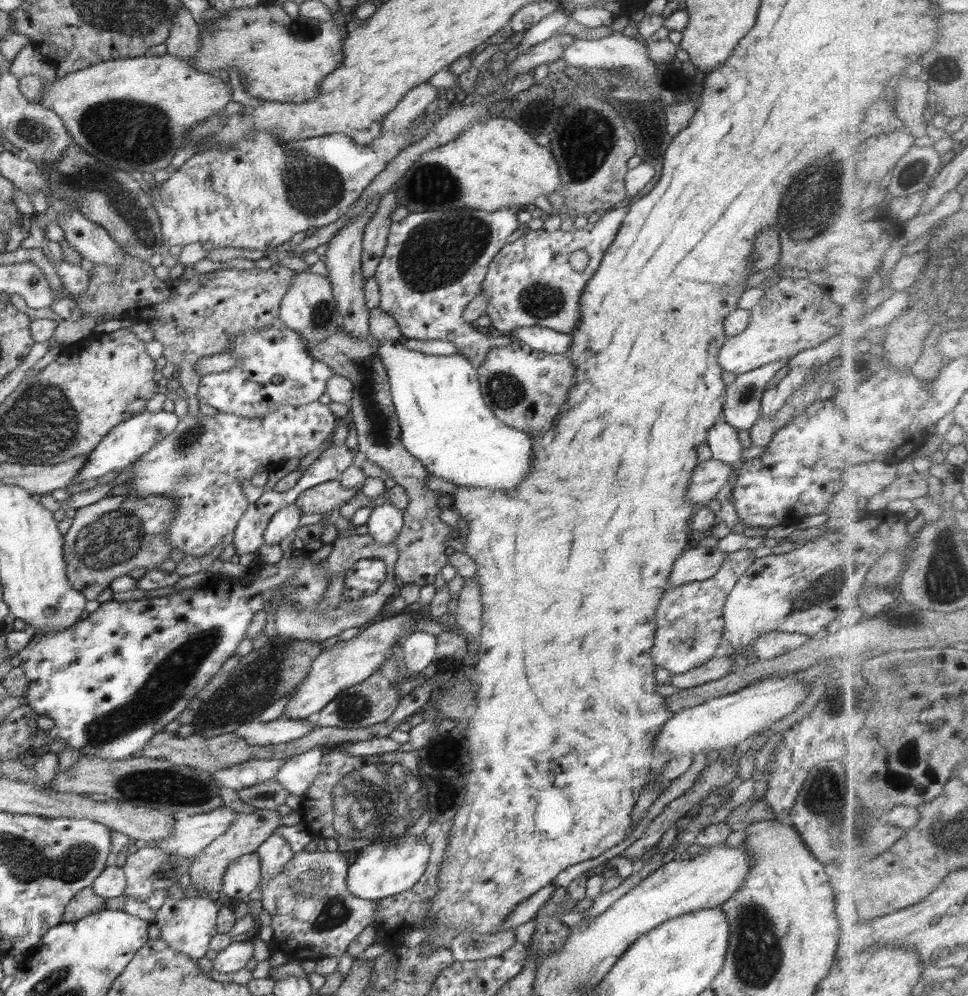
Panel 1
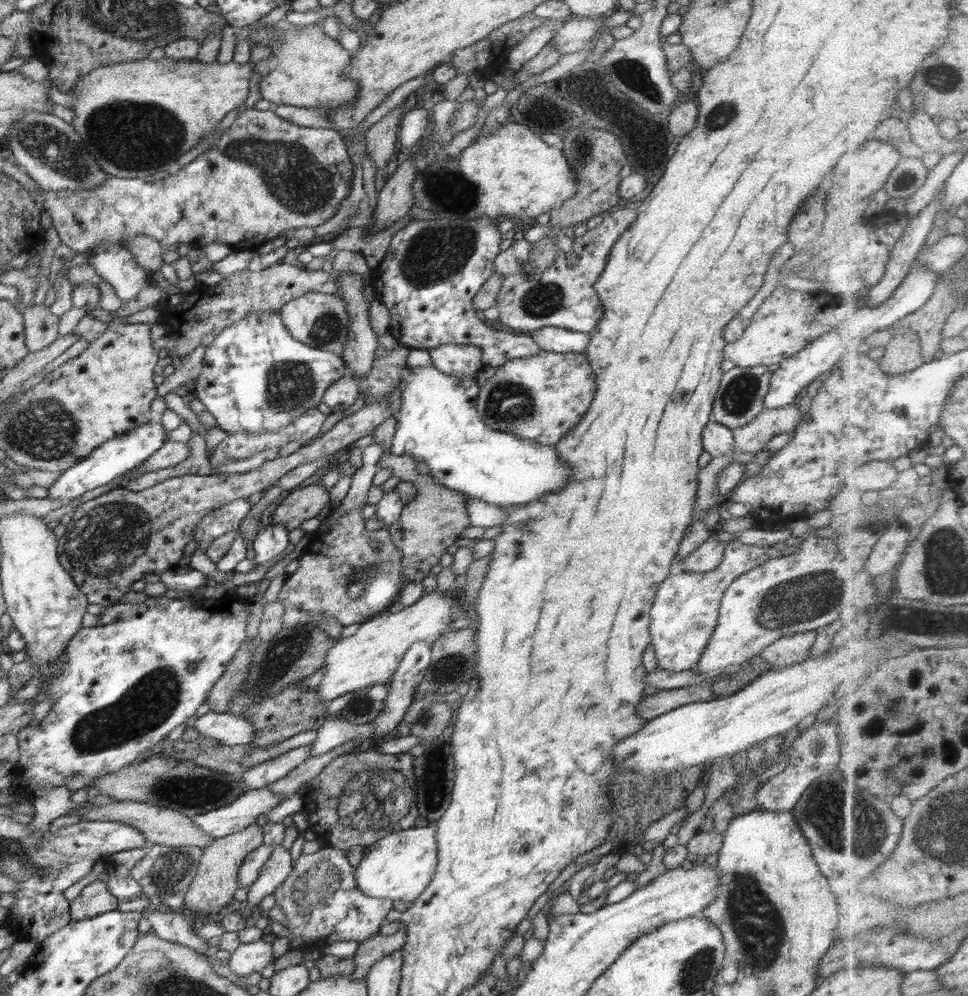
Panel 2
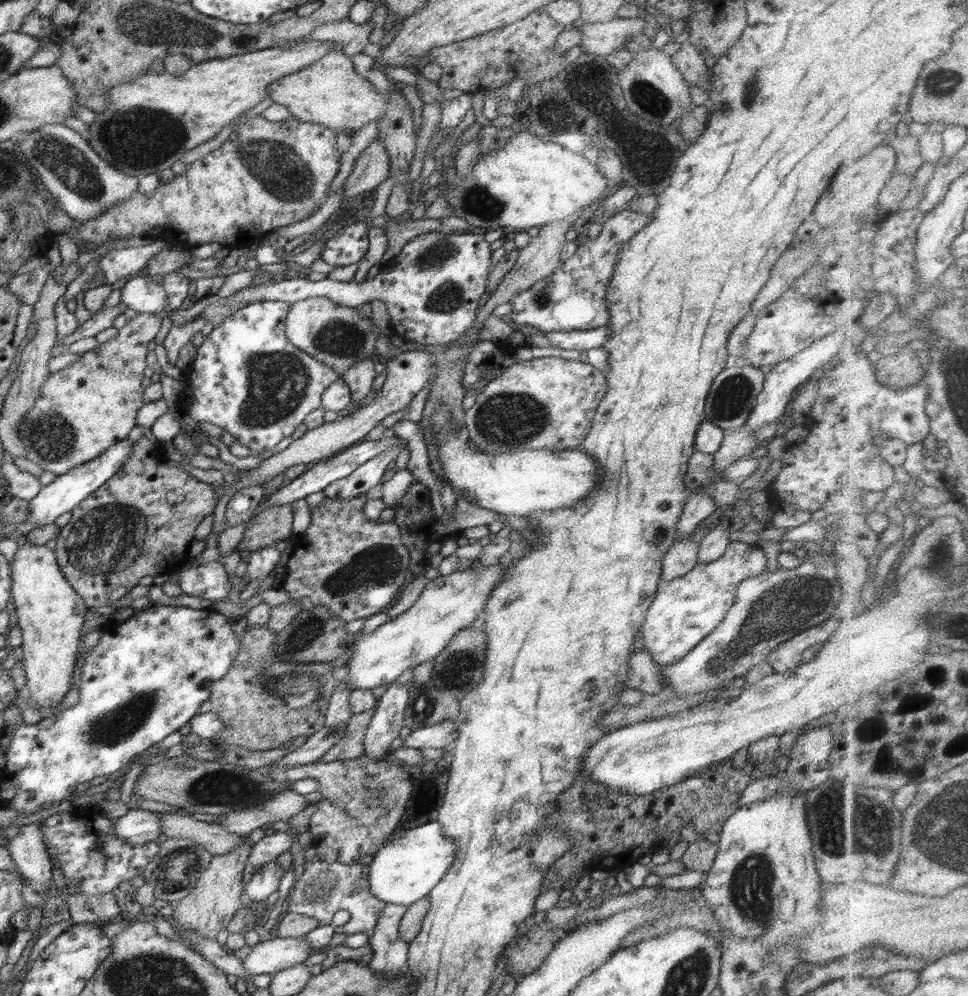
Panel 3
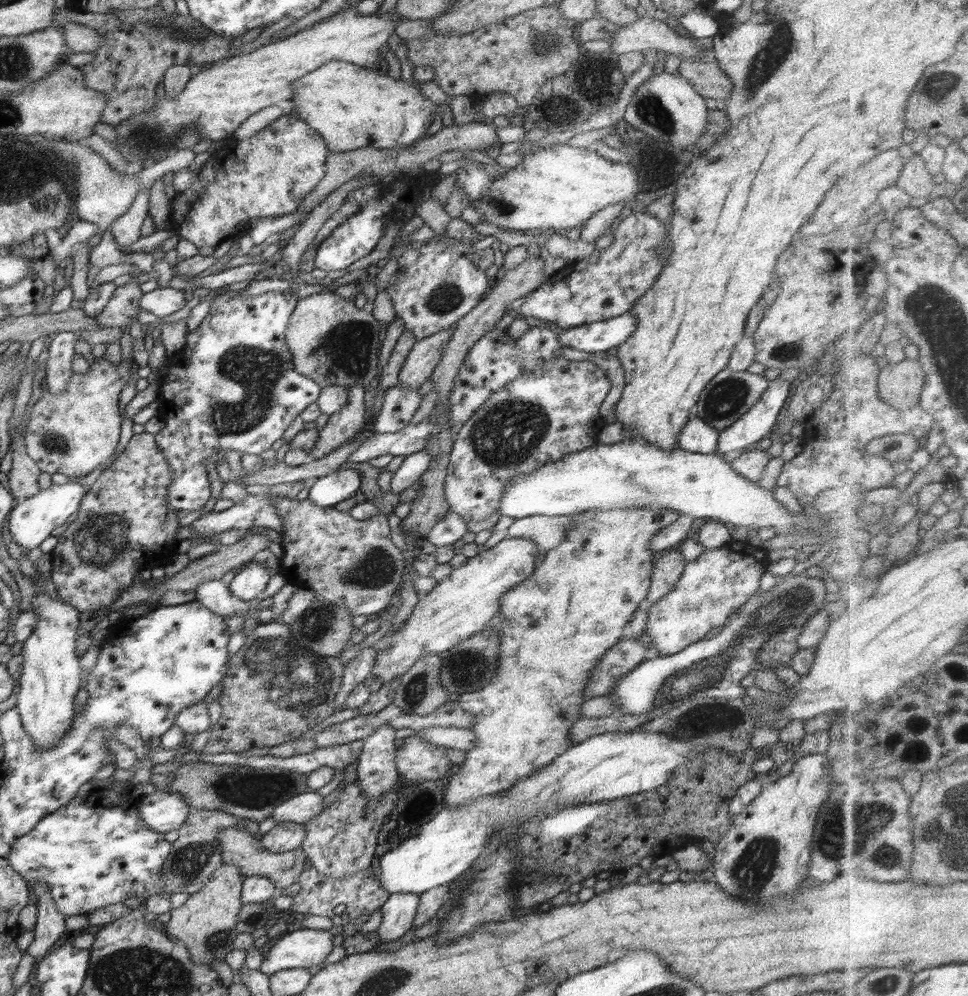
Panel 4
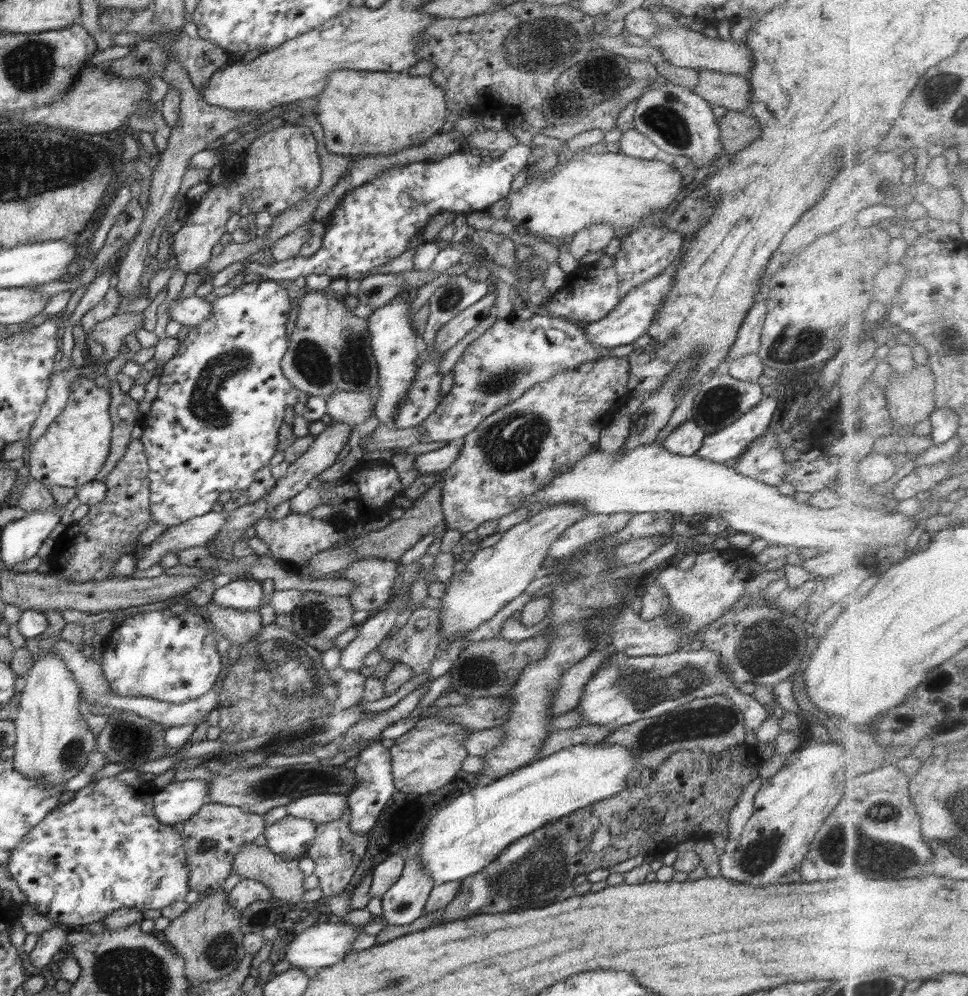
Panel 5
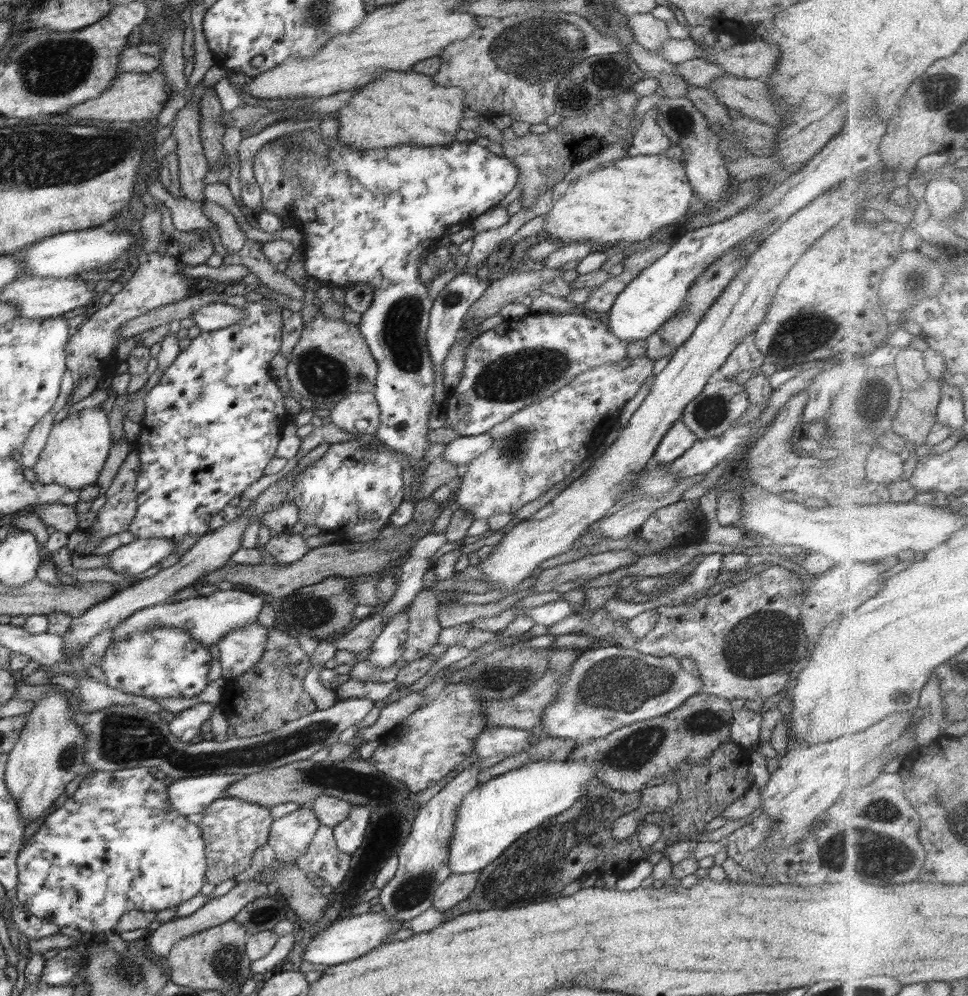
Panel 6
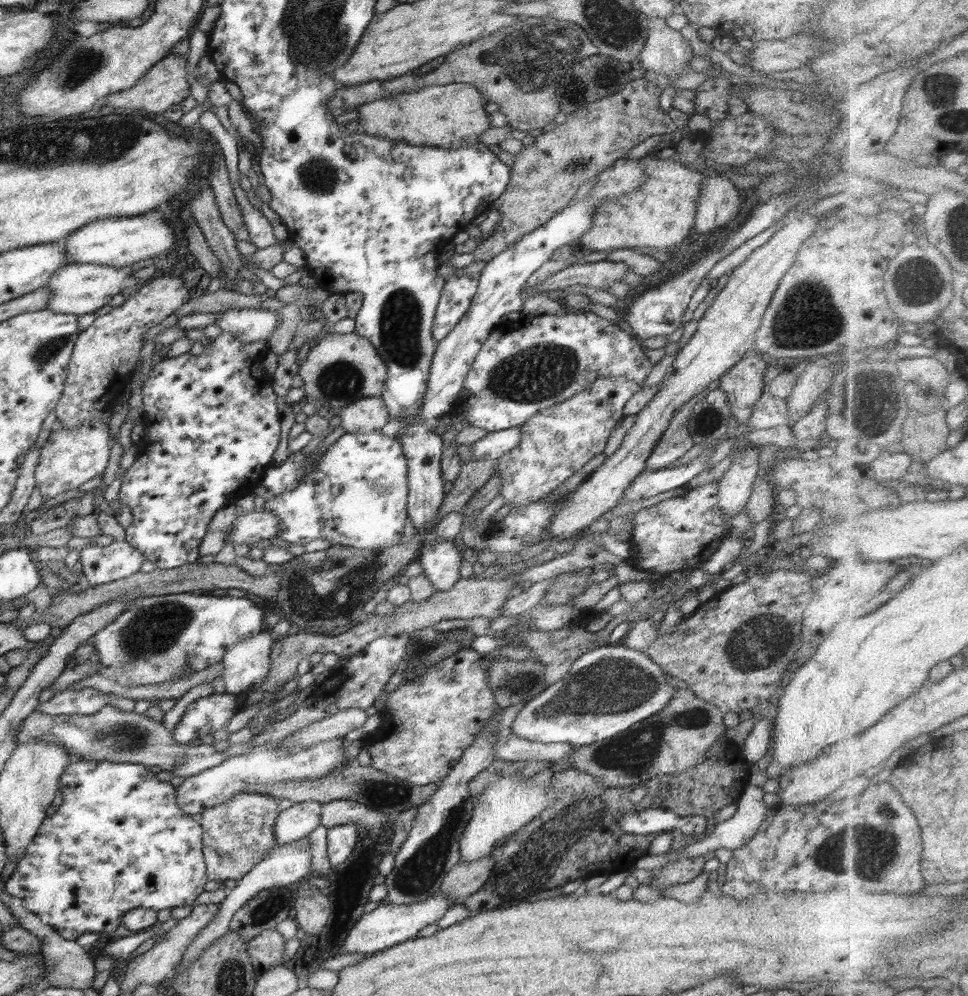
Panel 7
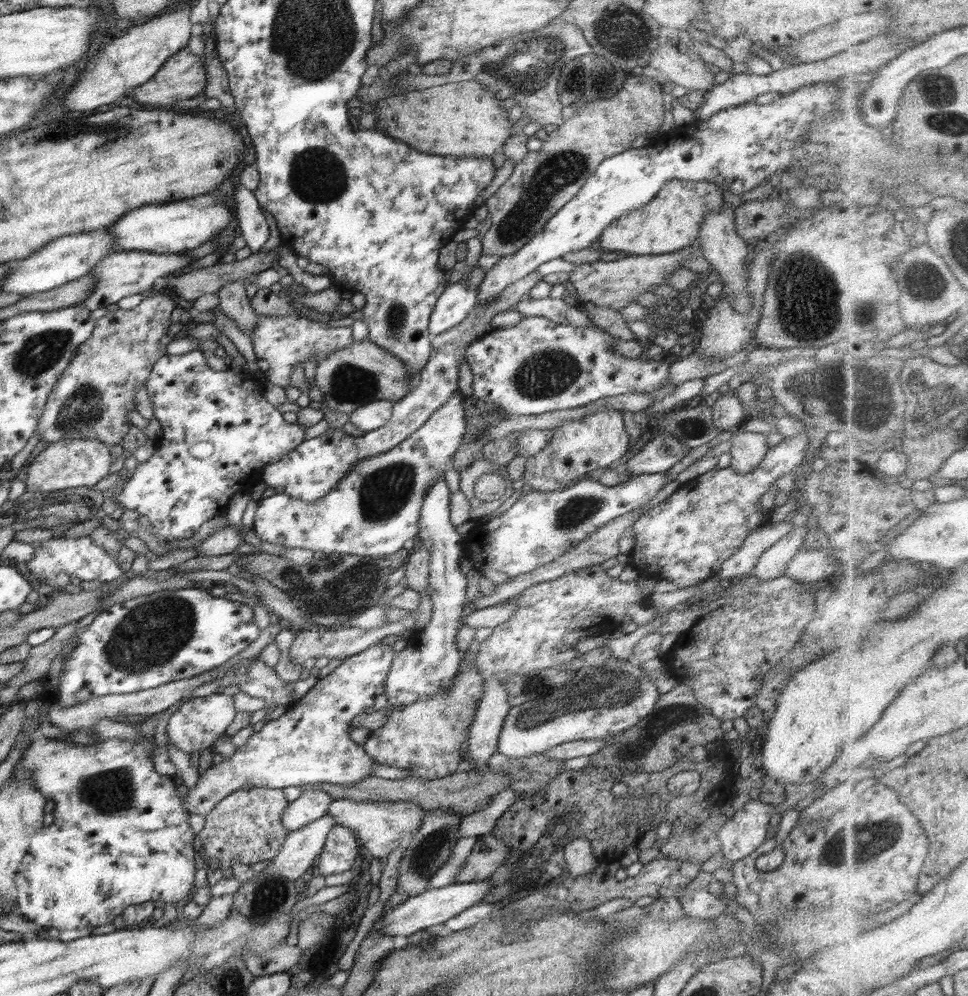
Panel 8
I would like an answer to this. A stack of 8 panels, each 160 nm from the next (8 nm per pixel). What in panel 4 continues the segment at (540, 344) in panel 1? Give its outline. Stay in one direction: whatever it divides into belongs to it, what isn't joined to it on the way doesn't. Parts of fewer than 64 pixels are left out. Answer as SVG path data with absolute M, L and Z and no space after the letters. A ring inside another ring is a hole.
M632 313L564 329L559 334L566 348L586 353L606 352L626 342L635 331L637 322Z

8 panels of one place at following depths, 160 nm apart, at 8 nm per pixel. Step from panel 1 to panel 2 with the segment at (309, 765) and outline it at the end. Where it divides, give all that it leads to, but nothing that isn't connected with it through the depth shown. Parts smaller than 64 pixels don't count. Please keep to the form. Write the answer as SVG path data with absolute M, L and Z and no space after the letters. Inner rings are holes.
M333 716L326 717L322 726L317 730L316 740L311 744L311 753L309 757L326 754L329 750L335 749L344 741L355 738L370 738L374 732L374 724L352 724L344 717Z

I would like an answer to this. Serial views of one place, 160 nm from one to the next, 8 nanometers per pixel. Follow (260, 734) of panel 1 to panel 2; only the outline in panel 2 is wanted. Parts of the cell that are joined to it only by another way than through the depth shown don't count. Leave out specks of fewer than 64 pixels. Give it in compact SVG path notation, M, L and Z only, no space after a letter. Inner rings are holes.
M211 710L197 718L194 728L200 735L218 740L226 746L251 744L255 739L251 722L232 713L217 713Z

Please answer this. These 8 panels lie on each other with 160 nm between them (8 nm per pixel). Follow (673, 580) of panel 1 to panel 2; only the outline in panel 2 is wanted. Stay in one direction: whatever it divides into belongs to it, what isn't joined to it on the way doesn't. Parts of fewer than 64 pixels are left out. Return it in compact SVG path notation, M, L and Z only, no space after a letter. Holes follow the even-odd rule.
M716 532L704 542L690 557L680 562L681 572L710 572L716 569L726 554L727 543L719 540Z

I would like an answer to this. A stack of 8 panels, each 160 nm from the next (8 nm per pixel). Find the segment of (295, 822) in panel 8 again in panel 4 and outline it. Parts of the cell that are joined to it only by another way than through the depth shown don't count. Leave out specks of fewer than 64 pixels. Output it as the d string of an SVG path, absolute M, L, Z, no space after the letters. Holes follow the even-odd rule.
M295 822L278 823L261 839L265 850L288 852L303 846L306 837L305 825Z

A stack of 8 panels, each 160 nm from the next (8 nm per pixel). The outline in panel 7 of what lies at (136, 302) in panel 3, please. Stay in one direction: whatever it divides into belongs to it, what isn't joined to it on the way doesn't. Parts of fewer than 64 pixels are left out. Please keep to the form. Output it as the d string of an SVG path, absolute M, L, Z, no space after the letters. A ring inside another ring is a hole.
M234 309L220 312L215 320L223 332L237 336L243 344L268 340L281 323L276 312L268 309Z

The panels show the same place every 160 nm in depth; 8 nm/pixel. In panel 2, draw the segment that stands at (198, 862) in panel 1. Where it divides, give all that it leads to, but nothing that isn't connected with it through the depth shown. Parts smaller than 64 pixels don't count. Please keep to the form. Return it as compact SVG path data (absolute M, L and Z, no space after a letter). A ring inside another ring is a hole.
M255 823L242 829L241 832L215 839L210 846L204 847L199 865L196 868L196 876L185 892L182 909L189 910L195 916L206 918L220 917L228 911L230 900L234 898L234 892L239 888L238 875L245 856L263 844L263 836L262 826Z

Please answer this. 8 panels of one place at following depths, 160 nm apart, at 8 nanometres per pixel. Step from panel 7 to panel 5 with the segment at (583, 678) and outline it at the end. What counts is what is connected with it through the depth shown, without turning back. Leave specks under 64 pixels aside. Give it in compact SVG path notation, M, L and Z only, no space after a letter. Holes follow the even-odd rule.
M687 648L664 656L628 656L616 651L596 669L594 678L586 682L582 700L576 709L586 725L612 728L615 724L621 726L640 719L654 719L694 699L724 695L742 711L745 730L756 731L768 720L770 708L760 704L750 694L742 694L719 662L719 654L707 648L694 651Z

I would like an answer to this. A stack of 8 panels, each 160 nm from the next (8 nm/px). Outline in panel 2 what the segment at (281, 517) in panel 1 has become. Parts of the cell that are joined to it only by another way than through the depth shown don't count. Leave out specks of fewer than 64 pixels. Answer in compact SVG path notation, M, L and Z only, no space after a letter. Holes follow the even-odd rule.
M265 523L258 530L254 538L254 544L252 544L252 548L256 553L256 558L254 558L255 567L270 562L288 548L290 544L288 541L289 532L290 530L287 530L283 524L271 523Z

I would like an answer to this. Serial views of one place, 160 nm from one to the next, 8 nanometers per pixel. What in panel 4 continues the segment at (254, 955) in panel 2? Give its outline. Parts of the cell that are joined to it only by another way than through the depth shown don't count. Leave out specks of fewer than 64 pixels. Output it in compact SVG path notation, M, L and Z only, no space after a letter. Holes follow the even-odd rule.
M299 929L287 931L272 942L266 959L260 965L259 971L270 976L275 972L322 964L332 952L335 937L331 930Z

